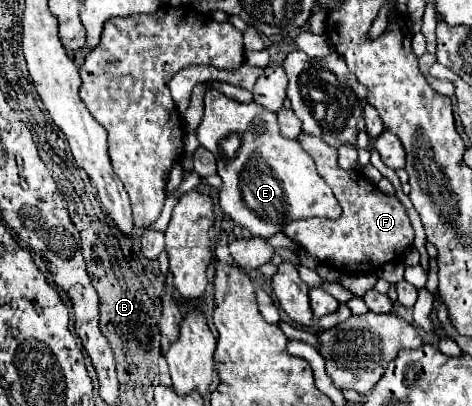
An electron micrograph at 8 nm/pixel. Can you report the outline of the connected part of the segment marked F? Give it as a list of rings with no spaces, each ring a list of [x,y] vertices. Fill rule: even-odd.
[[[301,134],[297,140],[309,152],[309,156],[313,156],[319,176],[331,186],[335,198],[343,208],[343,214],[337,220],[327,218],[295,220],[287,224],[283,234],[295,240],[309,254],[317,256],[323,264],[341,272],[349,270],[377,272],[383,264],[399,260],[407,252],[407,248],[411,248],[415,234],[407,210],[397,200],[397,196],[383,194],[357,170],[349,172],[341,170],[337,164],[337,150],[327,146],[323,140],[307,134]]]

